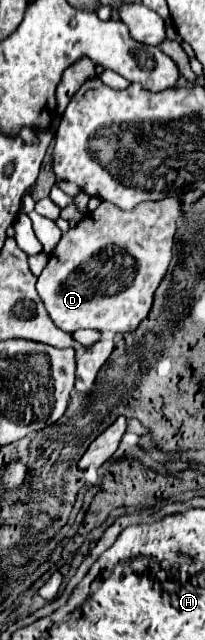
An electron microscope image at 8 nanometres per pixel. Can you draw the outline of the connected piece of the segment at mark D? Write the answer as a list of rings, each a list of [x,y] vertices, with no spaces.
[[[180,198],[144,202],[130,212],[112,202],[102,202],[82,224],[62,234],[36,284],[54,324],[68,332],[78,328],[136,330],[150,314],[154,292],[172,262],[178,224],[184,224]]]

